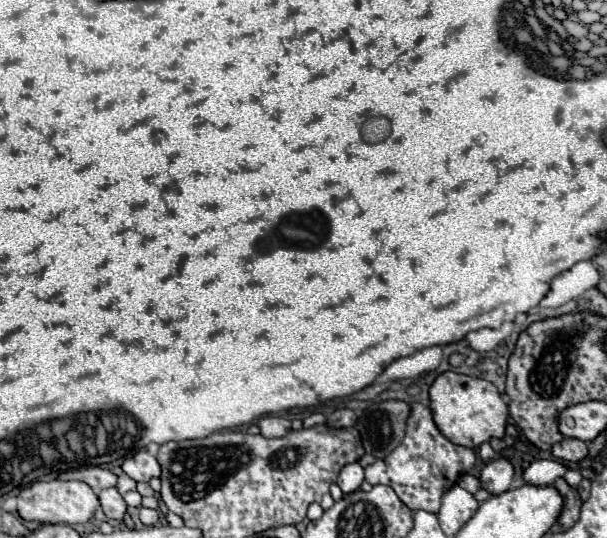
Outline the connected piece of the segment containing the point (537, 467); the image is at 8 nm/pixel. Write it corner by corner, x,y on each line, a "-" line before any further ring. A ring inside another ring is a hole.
539,459
533,461
525,471
523,471
523,481
529,485
537,485
537,487
545,487
551,485
557,477
563,477
567,473
567,465
561,461
547,461
547,459

